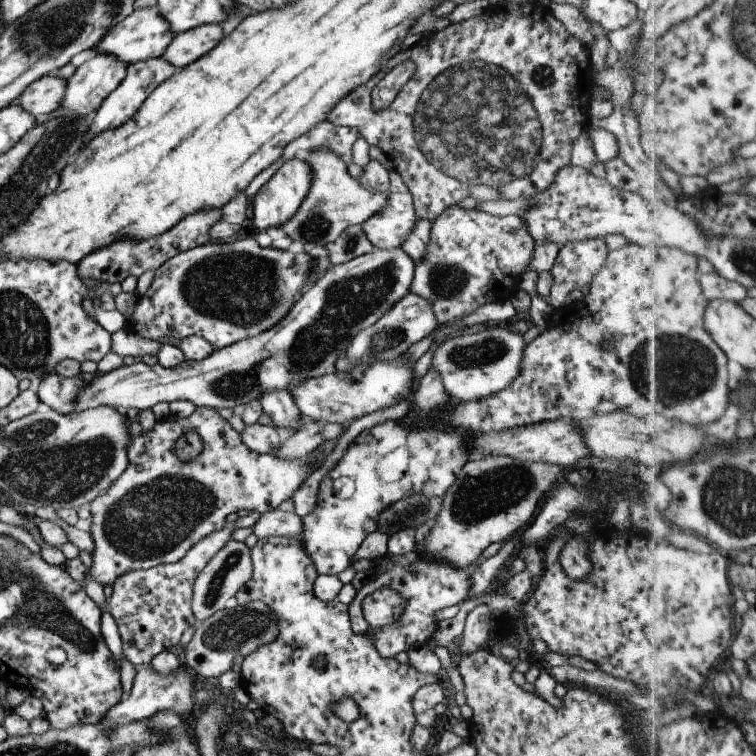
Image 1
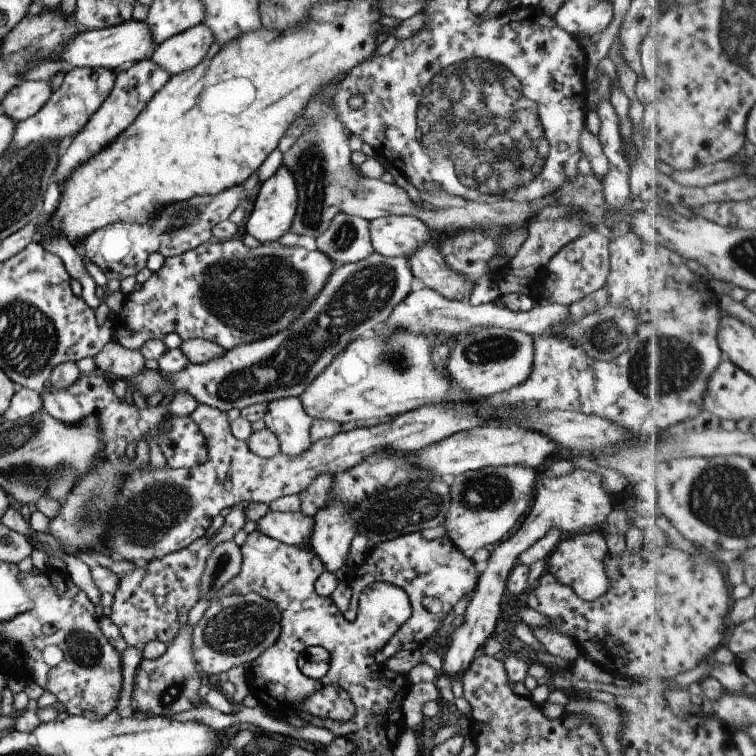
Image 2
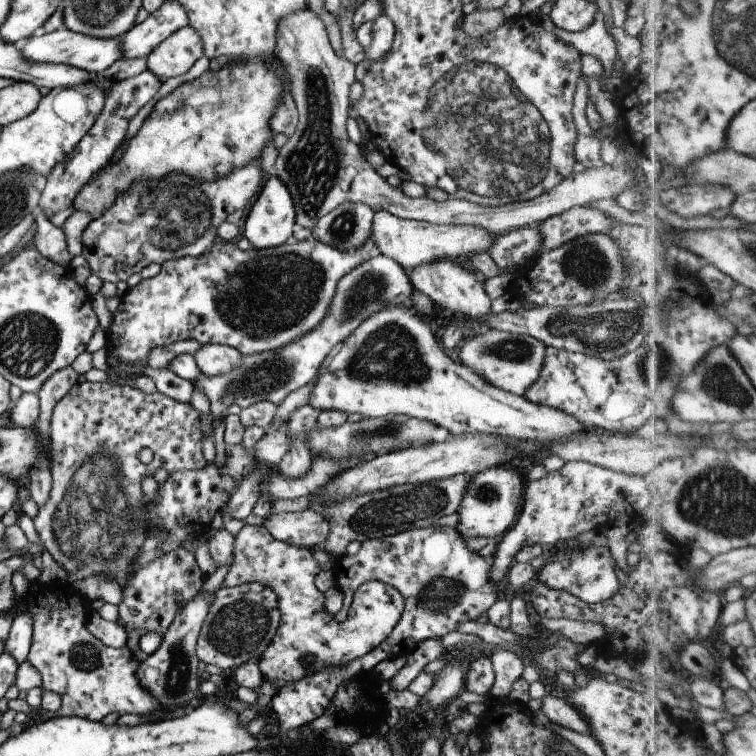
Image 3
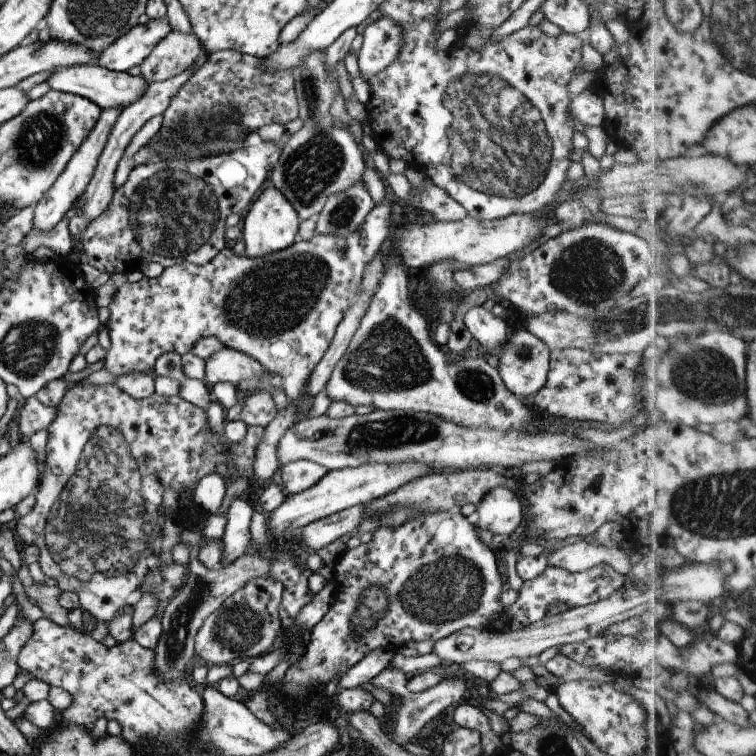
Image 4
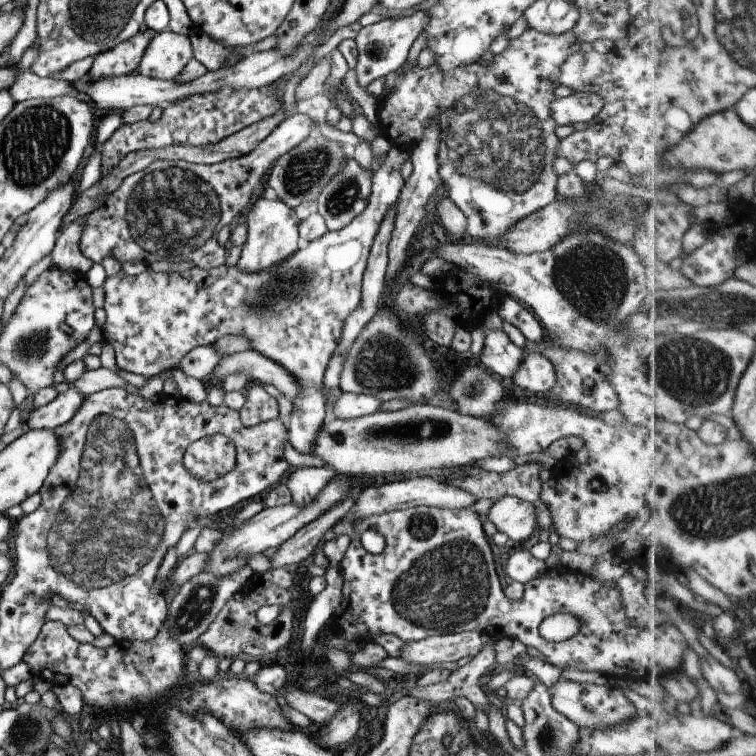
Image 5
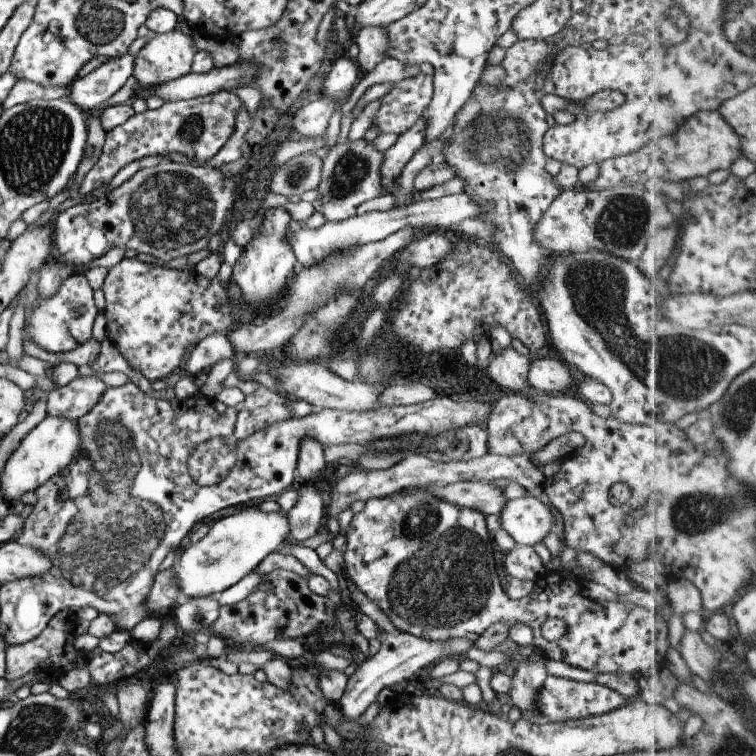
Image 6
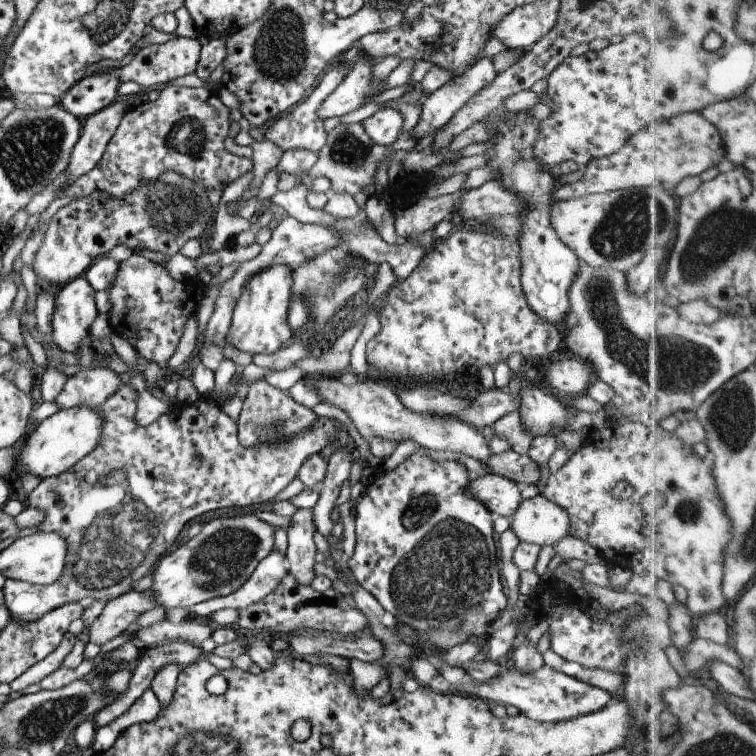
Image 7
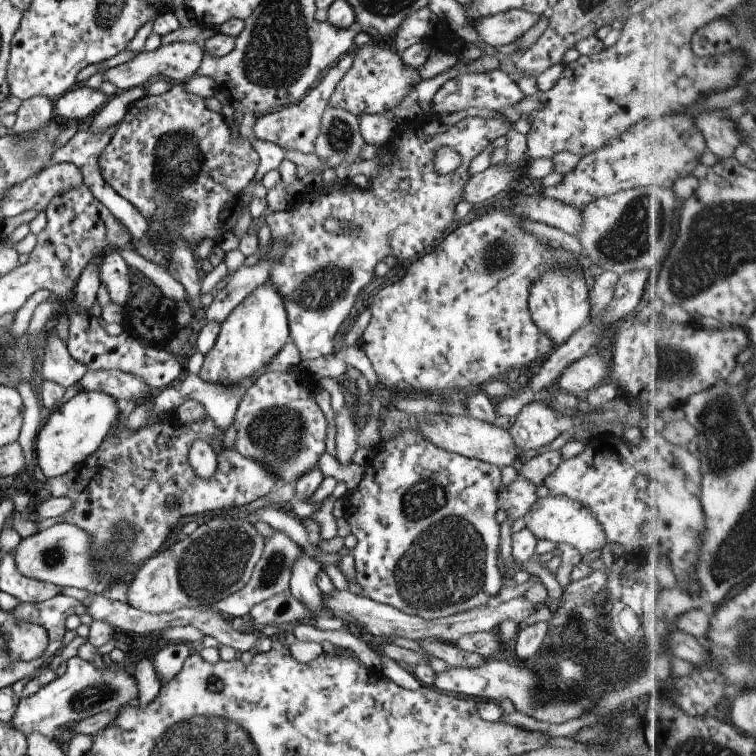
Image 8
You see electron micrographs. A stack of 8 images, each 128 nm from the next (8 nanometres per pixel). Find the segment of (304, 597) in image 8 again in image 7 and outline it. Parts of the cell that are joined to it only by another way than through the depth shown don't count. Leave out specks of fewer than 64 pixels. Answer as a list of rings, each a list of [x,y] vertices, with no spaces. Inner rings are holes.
[[[300,509],[291,517],[292,524],[285,529],[288,533],[288,550],[285,554],[287,572],[301,586],[309,586],[316,577],[314,572],[315,555],[314,542],[315,525],[311,510]]]

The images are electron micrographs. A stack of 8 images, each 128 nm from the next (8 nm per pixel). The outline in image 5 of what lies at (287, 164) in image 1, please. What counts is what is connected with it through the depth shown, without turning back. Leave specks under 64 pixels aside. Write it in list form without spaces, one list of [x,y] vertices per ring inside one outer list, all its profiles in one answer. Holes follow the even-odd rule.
[[[260,198],[248,212],[247,240],[237,268],[244,273],[260,273],[293,256],[302,245],[298,233],[299,223],[295,210],[290,209],[283,201]]]

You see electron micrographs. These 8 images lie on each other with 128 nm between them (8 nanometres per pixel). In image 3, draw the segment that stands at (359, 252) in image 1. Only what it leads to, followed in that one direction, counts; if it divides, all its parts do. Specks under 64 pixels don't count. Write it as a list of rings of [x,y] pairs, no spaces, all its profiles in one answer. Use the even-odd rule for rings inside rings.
[[[347,201],[326,214],[312,231],[315,240],[347,252],[363,246],[371,236],[375,211],[365,203]]]

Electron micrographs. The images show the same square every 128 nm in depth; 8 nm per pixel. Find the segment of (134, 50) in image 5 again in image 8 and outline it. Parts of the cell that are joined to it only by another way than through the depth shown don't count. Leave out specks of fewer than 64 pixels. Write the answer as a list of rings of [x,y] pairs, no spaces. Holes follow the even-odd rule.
[[[76,85],[74,90],[66,91],[62,98],[57,98],[53,108],[58,118],[82,120],[98,110],[98,107],[104,106],[107,98],[108,95],[100,89]]]

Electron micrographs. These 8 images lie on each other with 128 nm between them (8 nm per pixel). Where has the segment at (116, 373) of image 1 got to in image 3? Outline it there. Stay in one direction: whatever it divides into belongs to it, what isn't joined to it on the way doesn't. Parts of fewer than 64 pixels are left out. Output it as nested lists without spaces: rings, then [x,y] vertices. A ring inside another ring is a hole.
[[[376,252],[372,257],[368,258],[363,264],[354,268],[349,274],[346,274],[338,284],[337,294],[334,296],[330,309],[326,317],[322,320],[321,326],[315,330],[304,334],[302,337],[295,338],[291,344],[284,346],[282,349],[276,349],[273,352],[254,354],[243,356],[241,366],[238,369],[232,370],[226,375],[217,375],[208,377],[202,374],[193,386],[199,386],[204,390],[204,394],[210,400],[210,414],[213,419],[213,437],[215,438],[216,458],[214,464],[218,469],[222,469],[226,464],[226,452],[228,446],[224,442],[225,423],[227,409],[231,405],[237,405],[241,409],[251,406],[253,403],[261,401],[269,401],[280,407],[286,396],[289,396],[293,391],[300,389],[302,386],[309,384],[316,378],[321,366],[333,355],[339,352],[342,342],[354,331],[357,330],[363,321],[366,321],[372,314],[385,309],[387,305],[400,305],[408,303],[408,299],[413,292],[413,286],[409,280],[408,272],[402,269],[402,266],[395,262],[392,258],[386,257],[379,252]]]

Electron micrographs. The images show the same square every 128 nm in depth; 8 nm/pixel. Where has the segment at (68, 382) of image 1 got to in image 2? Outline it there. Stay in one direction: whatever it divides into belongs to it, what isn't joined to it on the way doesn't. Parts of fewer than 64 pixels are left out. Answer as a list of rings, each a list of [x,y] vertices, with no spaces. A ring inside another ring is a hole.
[[[101,374],[81,375],[76,382],[73,382],[68,388],[52,388],[48,384],[40,393],[43,410],[46,410],[50,414],[51,418],[61,421],[66,425],[76,425],[84,418],[95,417],[98,420],[99,426],[102,426],[102,442],[106,444],[106,448],[102,448],[102,454],[98,453],[97,457],[93,458],[93,465],[89,469],[89,473],[85,473],[74,485],[73,489],[69,491],[69,494],[59,502],[60,510],[58,515],[54,519],[49,520],[48,533],[52,535],[60,545],[60,549],[64,550],[73,548],[80,553],[80,558],[86,559],[85,551],[102,550],[104,544],[106,544],[106,508],[114,506],[120,486],[124,482],[124,476],[127,474],[130,466],[129,461],[125,459],[126,448],[128,444],[142,440],[142,438],[154,438],[158,448],[162,451],[164,458],[166,458],[167,465],[172,466],[174,469],[178,468],[194,468],[203,462],[206,462],[208,458],[207,444],[202,432],[198,428],[196,422],[191,416],[174,416],[168,406],[156,406],[146,405],[144,408],[138,408],[134,405],[130,399],[120,400],[114,393],[113,385],[106,377]],[[164,422],[170,422],[170,432],[164,432],[160,430],[160,426]]]

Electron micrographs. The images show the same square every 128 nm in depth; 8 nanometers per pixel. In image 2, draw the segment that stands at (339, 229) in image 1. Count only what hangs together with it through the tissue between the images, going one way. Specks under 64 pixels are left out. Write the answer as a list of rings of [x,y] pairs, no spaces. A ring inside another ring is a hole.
[[[334,80],[334,86],[326,86],[326,90],[322,90],[322,94],[314,96],[308,102],[303,117],[310,122],[310,126],[286,152],[283,152],[283,165],[294,174],[294,182],[298,188],[298,206],[292,226],[290,226],[291,232],[317,239],[328,230],[332,218],[340,213],[369,221],[388,214],[406,214],[420,218],[429,226],[430,230],[439,235],[452,235],[458,234],[460,230],[474,230],[474,228],[512,226],[512,224],[527,225],[532,220],[536,220],[534,216],[538,214],[540,208],[554,205],[556,202],[556,196],[546,195],[538,202],[521,203],[500,200],[488,204],[468,200],[468,204],[464,204],[464,206],[438,207],[436,210],[428,210],[426,206],[412,202],[408,193],[396,183],[386,183],[380,179],[362,176],[358,172],[358,167],[354,166],[350,160],[350,154],[352,154],[348,145],[350,134],[344,124],[340,122],[336,106],[334,106],[334,96],[338,92],[340,82],[341,80]]]

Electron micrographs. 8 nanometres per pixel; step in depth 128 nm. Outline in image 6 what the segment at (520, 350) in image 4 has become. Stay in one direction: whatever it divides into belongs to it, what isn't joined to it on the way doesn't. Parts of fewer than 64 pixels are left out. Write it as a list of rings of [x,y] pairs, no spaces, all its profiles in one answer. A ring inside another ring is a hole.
[[[540,358],[531,362],[527,382],[538,393],[572,393],[577,382],[578,371],[558,358]]]

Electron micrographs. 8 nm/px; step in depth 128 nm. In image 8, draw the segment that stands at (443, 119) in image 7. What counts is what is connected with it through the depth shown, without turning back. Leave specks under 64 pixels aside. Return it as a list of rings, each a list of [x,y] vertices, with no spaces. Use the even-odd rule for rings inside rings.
[[[498,68],[488,70],[484,74],[462,72],[457,77],[446,81],[433,96],[431,107],[433,112],[440,115],[448,115],[467,108],[493,108],[497,111],[520,104],[522,100],[526,99],[527,95],[520,90],[520,87],[504,70]]]

